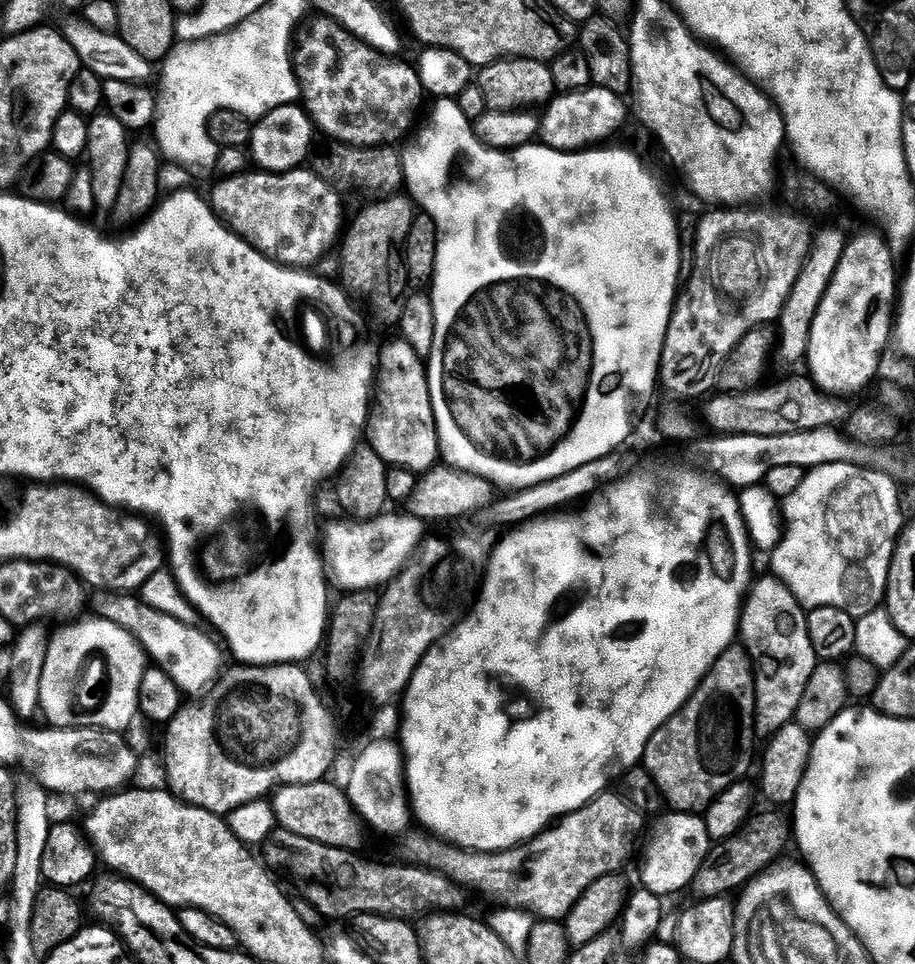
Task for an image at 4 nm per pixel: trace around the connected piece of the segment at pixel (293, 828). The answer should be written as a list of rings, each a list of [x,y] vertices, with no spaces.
[[[323,780],[312,784],[283,785],[275,791],[272,807],[277,825],[298,837],[310,838],[328,848],[345,848],[355,851],[360,840],[359,813],[353,808],[347,793]]]

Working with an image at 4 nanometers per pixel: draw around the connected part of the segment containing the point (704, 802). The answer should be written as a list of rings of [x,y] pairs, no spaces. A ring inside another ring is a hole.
[[[736,642],[716,659],[714,666],[705,674],[704,681],[697,686],[696,693],[652,735],[650,742],[644,747],[642,767],[647,770],[650,778],[654,778],[657,793],[662,797],[662,800],[668,803],[667,807],[671,811],[704,814],[707,813],[708,808],[731,784],[743,781],[747,777],[744,775],[752,768],[752,755],[756,752],[756,743],[758,743],[758,737],[756,735],[756,669],[752,667],[752,660],[748,656],[748,651],[745,650],[743,643]]]

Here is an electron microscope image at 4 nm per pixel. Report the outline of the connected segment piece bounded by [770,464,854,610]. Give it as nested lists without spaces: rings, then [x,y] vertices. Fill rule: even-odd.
[[[830,464],[813,468],[805,475],[801,485],[789,497],[782,500],[782,520],[786,527],[783,529],[779,547],[770,553],[773,568],[771,571],[794,593],[798,603],[805,609],[841,608],[848,602],[840,588],[842,558],[838,556],[838,552],[824,534],[822,502],[840,482],[852,478],[852,474],[854,465]],[[830,552],[836,554],[836,568],[824,570],[818,566],[820,562],[818,554],[830,554]]]

